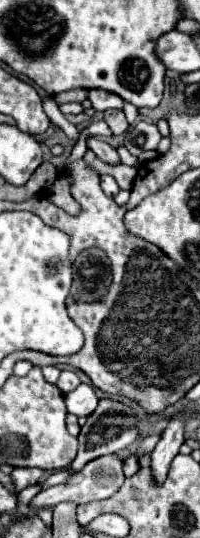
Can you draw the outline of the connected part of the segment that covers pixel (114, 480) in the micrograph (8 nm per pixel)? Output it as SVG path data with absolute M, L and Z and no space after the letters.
M101 456L101 458L95 458L91 460L89 464L85 464L85 468L81 468L75 476L71 476L67 482L59 484L59 486L53 486L53 488L45 488L41 490L33 500L31 500L31 510L33 512L39 512L43 508L53 508L57 506L59 502L77 502L77 504L85 504L85 502L91 502L91 500L103 500L103 498L109 498L111 494L115 494L121 486L121 482L125 480L123 476L123 470L121 470L121 464L123 460L119 456Z

